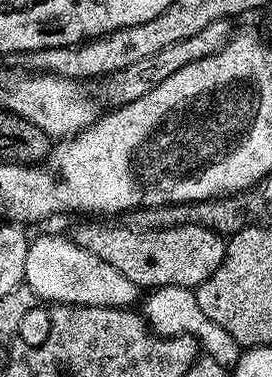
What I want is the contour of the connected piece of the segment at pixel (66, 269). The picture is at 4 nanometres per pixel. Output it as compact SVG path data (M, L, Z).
M67 236L40 237L31 242L26 251L24 285L35 293L41 302L52 305L81 305L82 307L132 307L136 296L142 293L122 271L110 267L98 255L90 255Z

